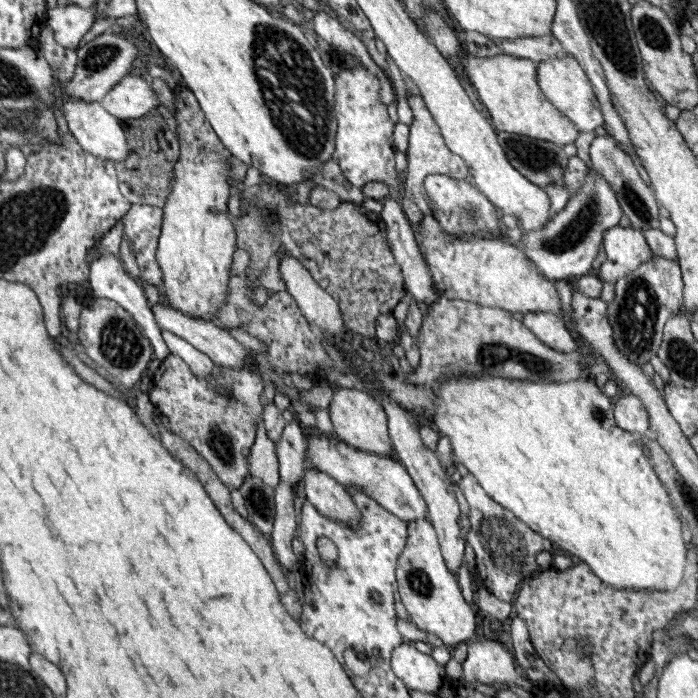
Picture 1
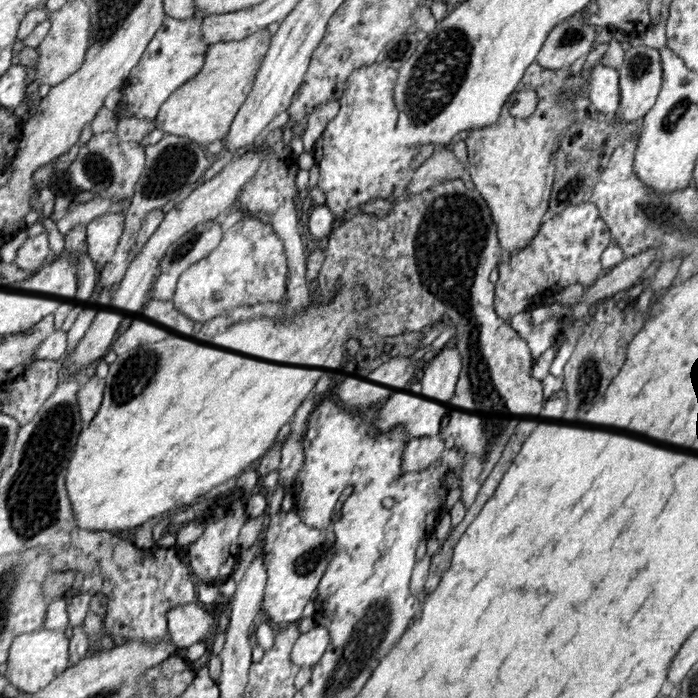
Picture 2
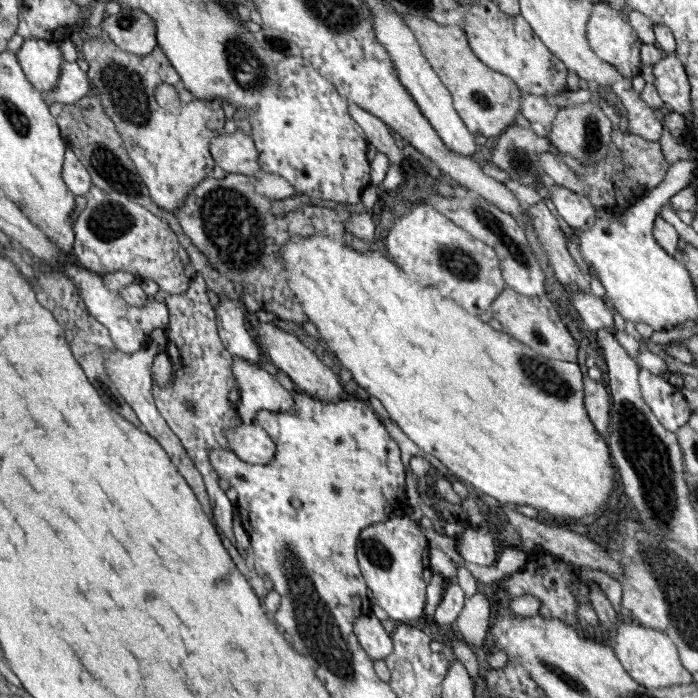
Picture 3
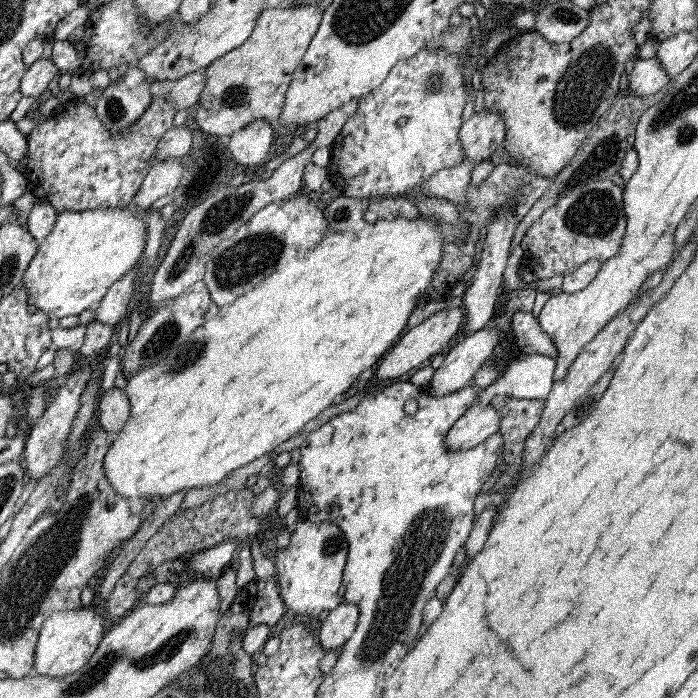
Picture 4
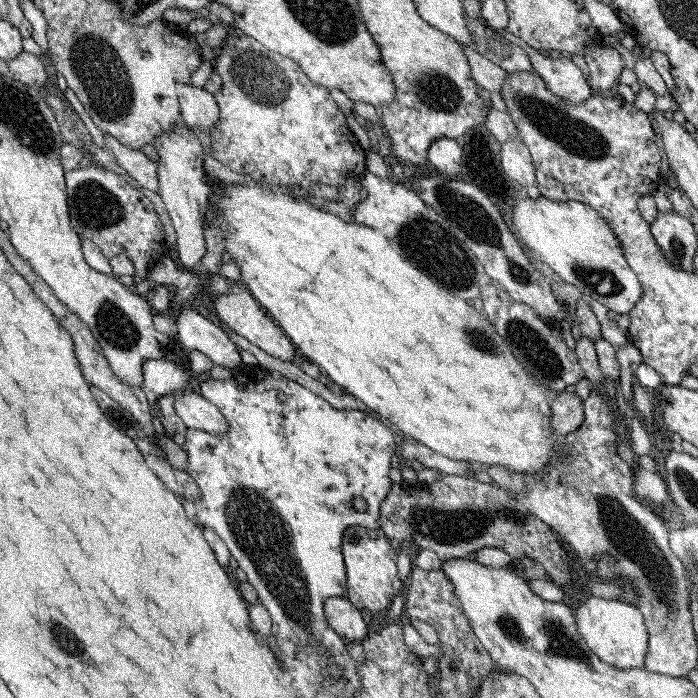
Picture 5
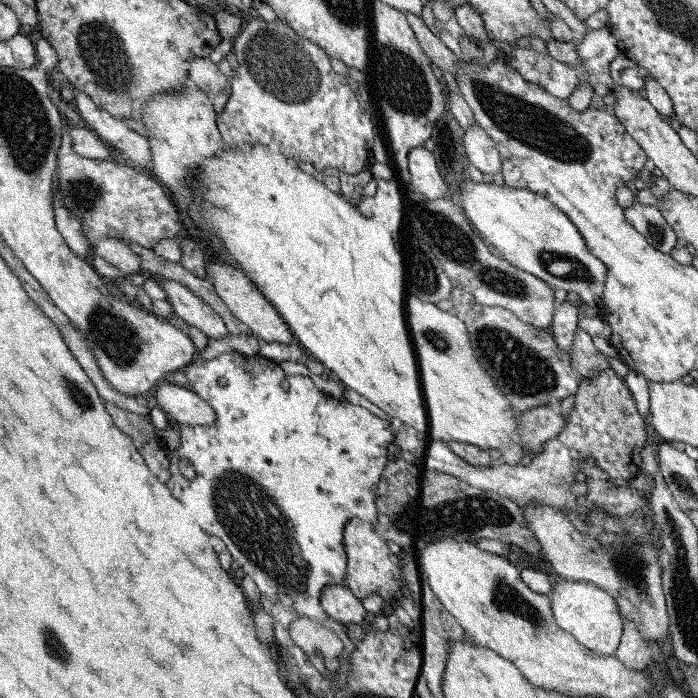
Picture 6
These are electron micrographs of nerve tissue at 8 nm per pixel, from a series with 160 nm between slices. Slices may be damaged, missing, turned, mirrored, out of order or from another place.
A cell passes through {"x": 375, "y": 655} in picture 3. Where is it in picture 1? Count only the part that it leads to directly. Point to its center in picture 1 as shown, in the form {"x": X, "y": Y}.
{"x": 421, "y": 671}

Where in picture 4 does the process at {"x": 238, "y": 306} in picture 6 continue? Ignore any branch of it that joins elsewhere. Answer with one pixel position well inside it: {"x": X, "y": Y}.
{"x": 424, "y": 341}

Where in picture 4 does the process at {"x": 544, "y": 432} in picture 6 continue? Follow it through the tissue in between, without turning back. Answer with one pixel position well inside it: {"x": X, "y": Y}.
{"x": 113, "y": 404}

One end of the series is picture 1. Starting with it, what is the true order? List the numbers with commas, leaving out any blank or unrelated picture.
1, 2, 3, 4, 5, 6

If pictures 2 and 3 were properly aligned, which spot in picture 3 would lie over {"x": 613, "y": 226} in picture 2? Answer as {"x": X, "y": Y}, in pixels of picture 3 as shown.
{"x": 82, "y": 217}

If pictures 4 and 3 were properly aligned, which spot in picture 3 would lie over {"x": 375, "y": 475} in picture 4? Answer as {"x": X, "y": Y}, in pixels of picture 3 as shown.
{"x": 322, "y": 475}

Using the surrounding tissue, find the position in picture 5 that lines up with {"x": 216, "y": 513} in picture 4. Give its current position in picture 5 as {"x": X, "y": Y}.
{"x": 481, "y": 513}

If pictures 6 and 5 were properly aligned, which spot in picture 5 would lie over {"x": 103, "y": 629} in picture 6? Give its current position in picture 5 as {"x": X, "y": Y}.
{"x": 100, "y": 618}

